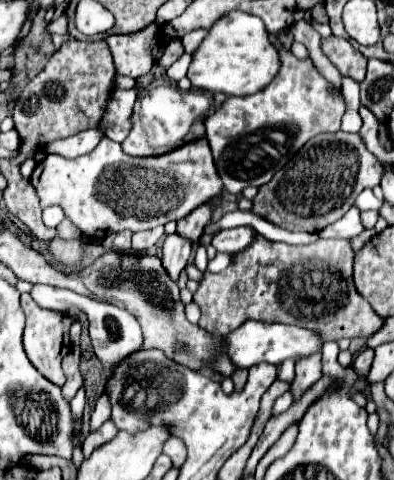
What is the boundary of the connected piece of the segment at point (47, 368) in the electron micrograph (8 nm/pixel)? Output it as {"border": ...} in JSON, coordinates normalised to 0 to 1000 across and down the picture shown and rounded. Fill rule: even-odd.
{"border":[[[53,617],[53,638],[69,658],[69,679],[58,692],[58,721],[69,733],[69,746],[124,796],[135,796],[140,804],[160,804],[165,783],[155,779],[155,746],[175,733],[175,679],[185,671],[185,663],[175,663],[160,650],[99,642],[79,625],[79,617]]]}

